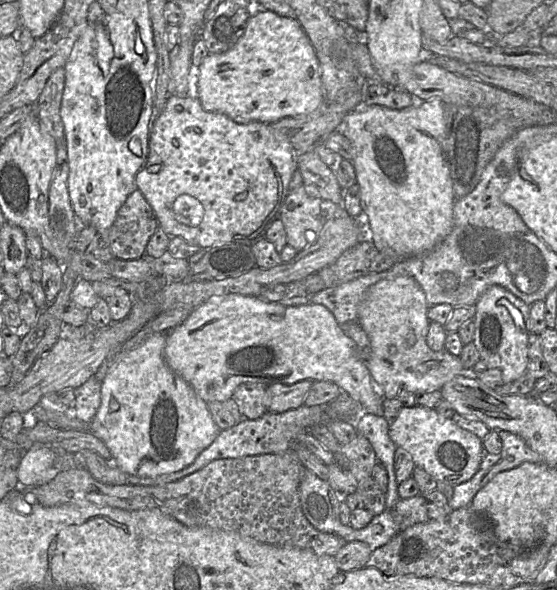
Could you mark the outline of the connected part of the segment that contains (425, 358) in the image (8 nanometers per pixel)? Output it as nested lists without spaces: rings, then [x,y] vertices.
[[[410,276],[380,280],[364,293],[358,306],[357,321],[370,341],[366,365],[381,389],[382,399],[395,398],[402,391],[440,391],[446,382],[458,375],[477,378],[474,367],[464,368],[459,356],[445,348],[433,351],[428,347],[428,308],[424,291]]]

